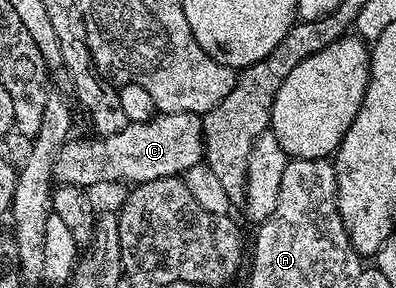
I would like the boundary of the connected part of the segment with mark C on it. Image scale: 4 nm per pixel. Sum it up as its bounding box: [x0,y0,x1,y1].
[51,112,204,189]

